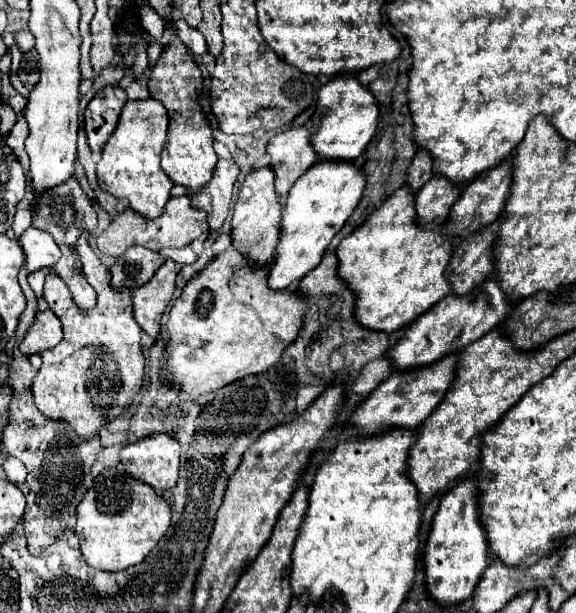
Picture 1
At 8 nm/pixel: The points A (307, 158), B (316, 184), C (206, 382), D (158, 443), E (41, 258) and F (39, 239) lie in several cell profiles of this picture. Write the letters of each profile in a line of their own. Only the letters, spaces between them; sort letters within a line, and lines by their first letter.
A
B
C
D
E F

